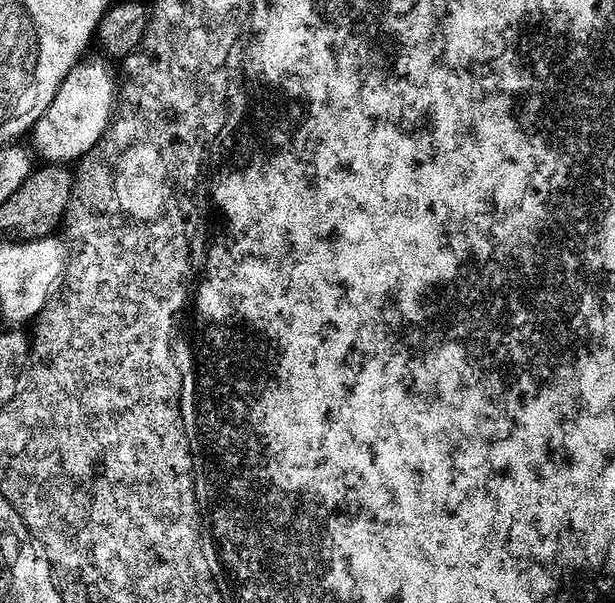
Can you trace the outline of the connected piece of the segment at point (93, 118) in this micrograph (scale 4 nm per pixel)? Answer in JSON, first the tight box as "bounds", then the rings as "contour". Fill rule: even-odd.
{"bounds":[30,60,118,163],"contour":[[[77,60],[72,69],[58,87],[50,107],[46,107],[44,114],[39,117],[30,130],[30,137],[36,140],[34,149],[37,154],[44,156],[43,160],[48,163],[76,163],[84,157],[98,143],[98,139],[107,131],[114,116],[114,106],[118,100],[118,81],[112,78],[108,70],[109,62]]]}

